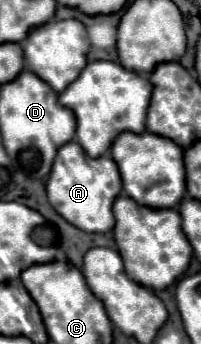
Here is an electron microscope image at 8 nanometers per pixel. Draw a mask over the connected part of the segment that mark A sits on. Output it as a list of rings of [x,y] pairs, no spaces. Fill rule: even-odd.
[[[76,141],[62,145],[52,165],[52,173],[46,181],[46,191],[50,205],[74,227],[86,233],[106,233],[114,229],[112,203],[122,191],[122,185],[120,185],[120,171],[116,169],[116,163],[112,161],[110,155],[92,159],[84,153],[84,149]]]

